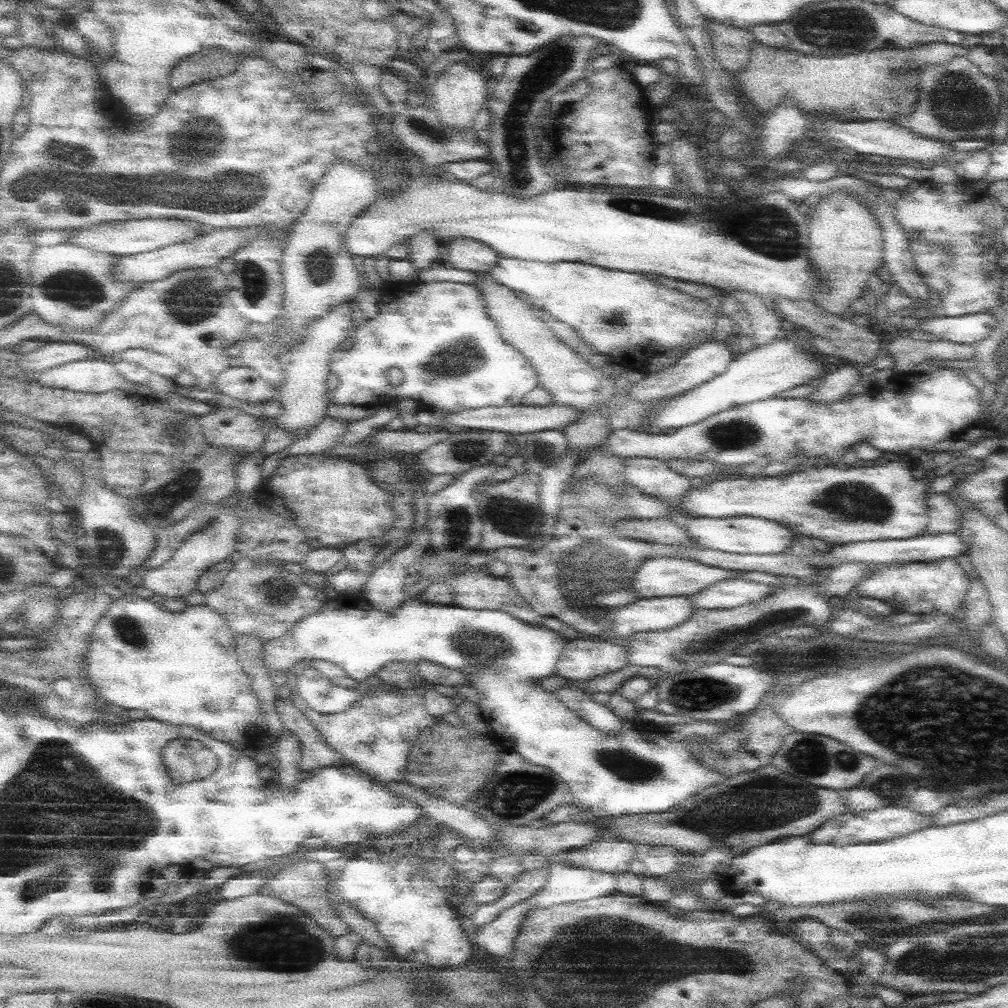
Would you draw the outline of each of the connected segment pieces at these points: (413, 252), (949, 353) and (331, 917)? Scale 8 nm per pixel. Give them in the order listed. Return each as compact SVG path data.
M418 232L418 234L414 234L407 243L409 248L409 256L407 258L414 264L414 268L416 268L418 272L426 268L431 268L431 265L435 261L440 260L440 251L438 250L440 250L443 243L440 242L434 232Z
M907 335L896 337L887 344L887 352L895 360L893 370L910 373L916 364L927 360L970 360L978 344L957 344L948 340L914 340Z
M301 858L301 860L291 862L280 873L271 878L268 885L274 892L274 896L281 898L288 904L295 904L333 937L338 938L350 932L350 926L339 917L337 911L329 903L327 895L329 878L325 863L318 860L303 860Z

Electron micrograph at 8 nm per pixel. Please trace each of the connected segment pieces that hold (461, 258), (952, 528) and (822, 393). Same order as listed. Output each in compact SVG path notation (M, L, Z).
M456 238L446 243L448 249L448 260L450 266L473 273L490 273L496 265L500 256L497 250L481 240L474 238Z
M948 492L927 494L926 515L928 524L925 534L956 533L961 528L961 508L950 498Z
M848 363L828 373L825 379L816 385L815 390L808 398L811 401L831 405L837 400L848 398L852 386L856 386L861 377L857 365Z

